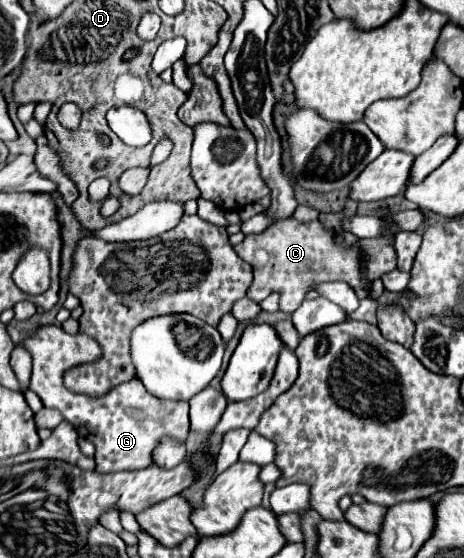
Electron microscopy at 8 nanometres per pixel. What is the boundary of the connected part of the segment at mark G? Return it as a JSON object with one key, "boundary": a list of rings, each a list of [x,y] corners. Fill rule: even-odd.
{"boundary":[[[42,325],[32,335],[28,335],[20,343],[30,355],[34,363],[30,389],[42,399],[44,407],[56,409],[62,413],[64,421],[70,423],[78,435],[92,441],[96,447],[96,471],[134,471],[146,469],[154,465],[152,451],[160,445],[164,437],[170,437],[178,443],[186,443],[188,439],[188,401],[170,401],[158,399],[146,391],[144,383],[138,377],[116,385],[100,399],[90,399],[86,395],[76,395],[68,391],[62,383],[62,375],[66,369],[78,363],[88,363],[100,357],[98,343],[88,335],[68,335],[58,325]]]}

